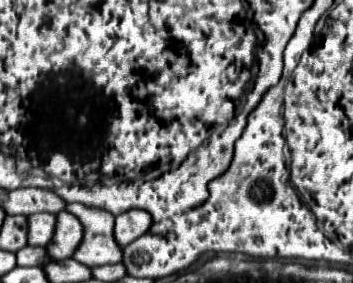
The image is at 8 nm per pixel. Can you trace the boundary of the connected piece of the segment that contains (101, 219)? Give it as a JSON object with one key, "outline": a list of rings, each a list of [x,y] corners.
{"outline":[[[69,203],[65,211],[73,213],[83,225],[83,239],[73,253],[73,259],[87,265],[111,265],[119,263],[123,257],[121,247],[113,239],[113,221],[111,213],[103,209],[89,209],[81,203]]]}

